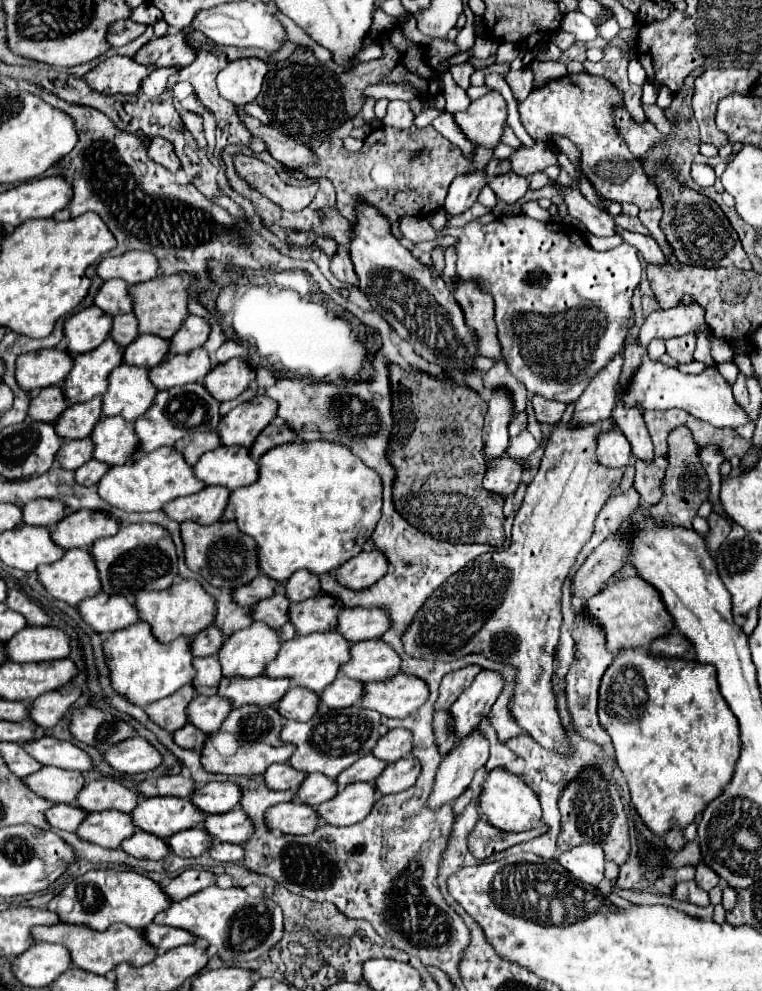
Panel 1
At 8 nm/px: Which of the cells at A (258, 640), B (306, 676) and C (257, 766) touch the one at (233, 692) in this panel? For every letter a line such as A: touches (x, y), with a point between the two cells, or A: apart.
A: touches (241, 677)
B: touches (279, 677)
C: touches (254, 705)

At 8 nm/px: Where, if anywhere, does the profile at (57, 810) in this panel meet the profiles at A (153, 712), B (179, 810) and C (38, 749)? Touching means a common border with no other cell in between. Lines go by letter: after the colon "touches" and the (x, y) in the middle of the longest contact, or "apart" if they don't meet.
A: apart
B: apart
C: apart

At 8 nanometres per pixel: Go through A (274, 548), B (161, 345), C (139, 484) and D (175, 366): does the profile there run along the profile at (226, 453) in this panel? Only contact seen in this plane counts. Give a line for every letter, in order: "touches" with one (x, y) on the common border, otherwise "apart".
A: touches (251, 483)
B: apart
C: touches (197, 477)
D: apart

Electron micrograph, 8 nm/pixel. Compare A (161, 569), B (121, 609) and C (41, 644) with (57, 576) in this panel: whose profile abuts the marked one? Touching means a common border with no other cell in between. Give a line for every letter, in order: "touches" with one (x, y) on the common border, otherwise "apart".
A: touches (96, 568)
B: touches (87, 598)
C: apart

